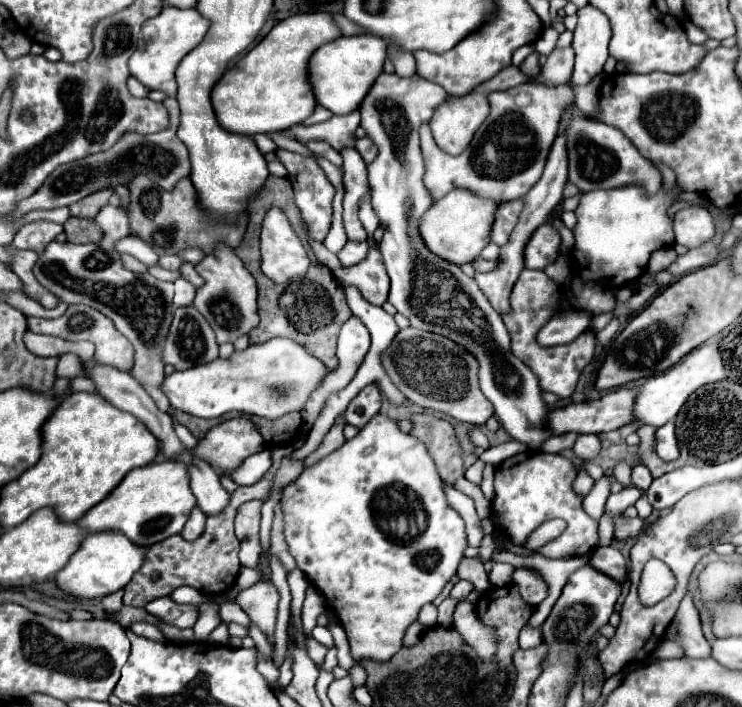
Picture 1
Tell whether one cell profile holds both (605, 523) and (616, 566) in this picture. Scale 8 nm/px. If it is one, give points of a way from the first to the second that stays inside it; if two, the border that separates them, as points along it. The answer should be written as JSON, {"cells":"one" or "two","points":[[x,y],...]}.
{"cells":"two","points":[[597,548],[611,546],[614,544]]}

